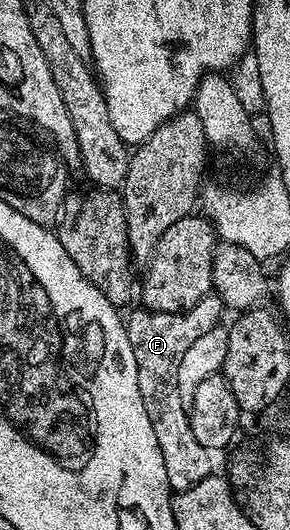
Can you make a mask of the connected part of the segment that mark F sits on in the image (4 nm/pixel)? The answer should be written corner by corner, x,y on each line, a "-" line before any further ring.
208,295
184,313
155,313
152,309
135,308
130,310
131,314
126,314
125,324
133,347
133,359
137,359
137,387
141,387
145,412
149,415
149,423
153,423
157,447
161,447
161,459
165,459
169,487
175,493
183,493
193,487
193,483
201,483
201,479
212,476
213,453
201,447
193,435
188,406
181,403
177,391
177,363
181,363
181,355
189,351
189,346
198,337
220,324
219,316
225,313
225,306
218,295

